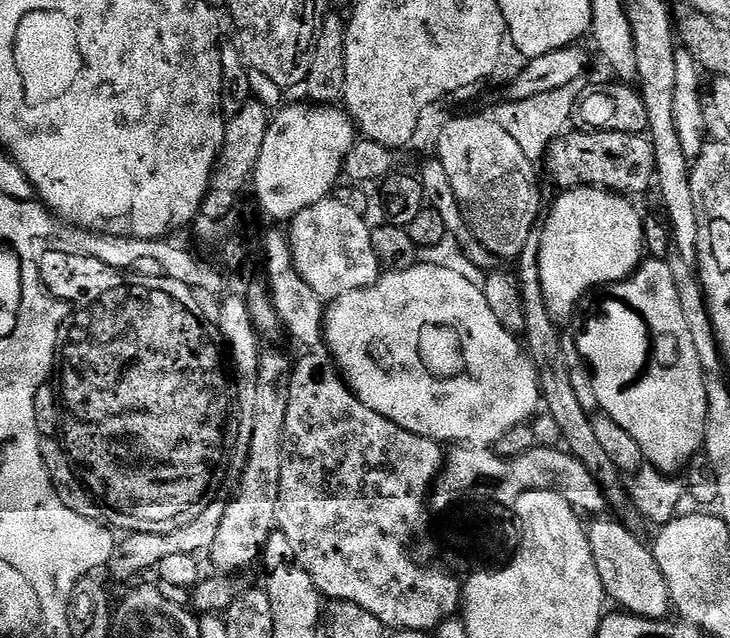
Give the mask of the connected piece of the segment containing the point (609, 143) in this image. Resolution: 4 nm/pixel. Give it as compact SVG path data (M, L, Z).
M579 130L560 135L547 148L546 161L548 172L560 190L571 188L602 188L612 193L619 193L625 198L640 196L648 187L653 187L656 179L656 155L651 139L647 135L635 136L632 132L621 130Z

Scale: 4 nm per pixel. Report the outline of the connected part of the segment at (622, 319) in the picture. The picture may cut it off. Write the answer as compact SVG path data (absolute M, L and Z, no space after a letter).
M645 259L627 280L600 288L598 295L585 310L579 326L584 329L584 357L592 360L594 375L598 377L594 391L600 392L596 402L599 411L634 438L651 467L665 474L679 473L679 468L683 469L704 447L708 399L702 362L690 326L686 326L686 314L682 314L672 267L667 259Z

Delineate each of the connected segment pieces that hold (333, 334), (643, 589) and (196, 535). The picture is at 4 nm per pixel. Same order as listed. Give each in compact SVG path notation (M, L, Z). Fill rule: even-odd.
M417 262L408 269L385 271L370 286L342 294L325 307L322 340L325 345L328 343L328 352L336 359L336 364L344 375L343 383L350 386L353 396L358 397L370 410L382 414L382 418L402 426L402 430L410 430L437 442L449 440L449 445L452 446L492 446L502 438L502 434L514 430L520 424L528 424L537 415L536 407L541 407L542 404L536 365L532 363L531 356L522 351L521 341L500 325L494 310L490 310L486 302L483 287L474 282L466 282L466 278L461 278L451 270L442 270L442 266Z
M604 518L595 519L598 521L592 524L590 522L587 529L591 553L602 580L605 597L620 604L623 607L621 609L629 615L665 619L671 611L672 603L668 583L658 566L656 556L625 523L600 519Z
M216 500L213 504L205 503L199 509L200 513L189 524L173 527L171 530L153 530L150 532L133 532L125 535L115 545L113 556L109 558L106 572L109 572L116 580L128 580L147 568L155 569L164 558L173 557L174 554L190 555L195 557L198 552L207 553L214 546L214 538L218 535L218 526L222 526L222 514L225 501ZM204 508L204 509L203 509ZM172 531L173 532L168 532Z

